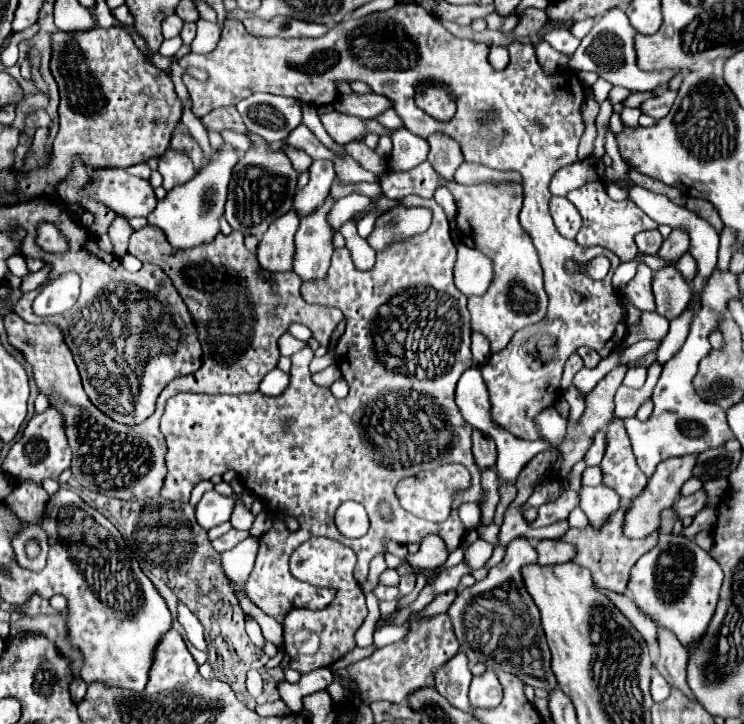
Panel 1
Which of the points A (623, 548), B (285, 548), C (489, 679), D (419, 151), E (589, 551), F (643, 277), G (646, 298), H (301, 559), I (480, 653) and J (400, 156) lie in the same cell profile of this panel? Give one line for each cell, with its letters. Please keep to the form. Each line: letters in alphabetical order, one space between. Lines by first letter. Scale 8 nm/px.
A E
B
C
D J
F G
H
I

